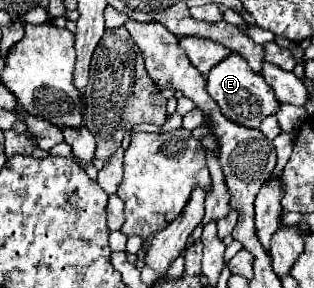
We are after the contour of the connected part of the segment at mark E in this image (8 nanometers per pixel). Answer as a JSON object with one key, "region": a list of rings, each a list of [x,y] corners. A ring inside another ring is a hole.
{"region":[[[231,53],[229,57],[225,57],[225,61],[219,61],[211,69],[211,73],[207,75],[207,91],[215,99],[215,103],[221,107],[225,117],[253,129],[259,127],[265,115],[273,115],[279,107],[271,87],[265,83],[265,79],[259,73],[253,73],[249,69],[247,61],[239,53]]]}

